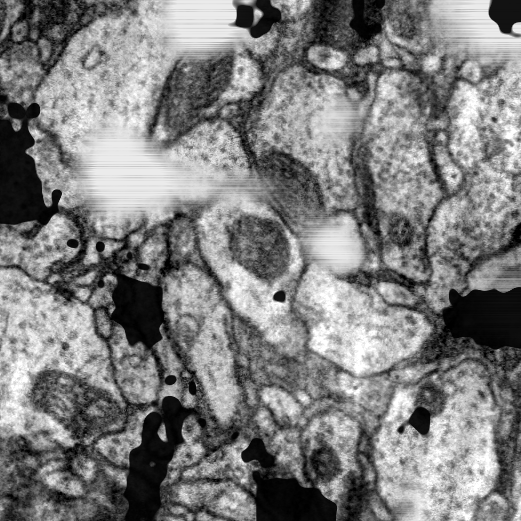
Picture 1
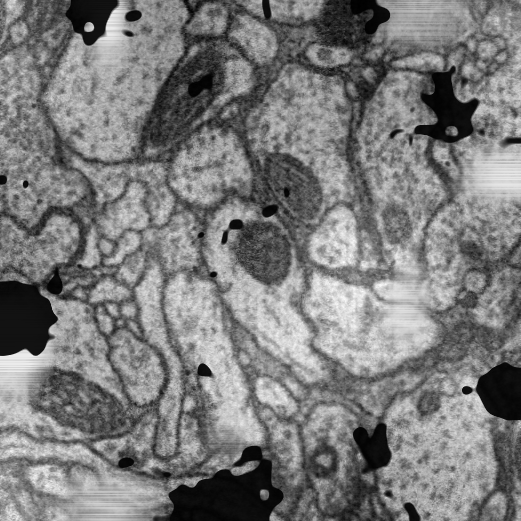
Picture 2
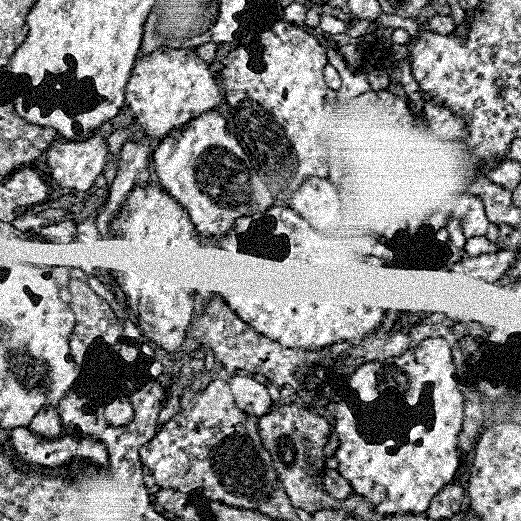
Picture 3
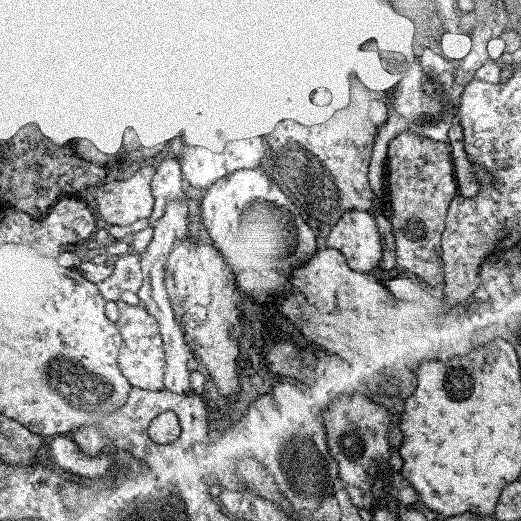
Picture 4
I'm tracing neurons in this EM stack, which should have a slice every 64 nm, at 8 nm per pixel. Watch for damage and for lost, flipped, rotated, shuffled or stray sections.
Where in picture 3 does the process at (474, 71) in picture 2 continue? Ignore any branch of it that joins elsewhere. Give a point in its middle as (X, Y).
(443, 24)

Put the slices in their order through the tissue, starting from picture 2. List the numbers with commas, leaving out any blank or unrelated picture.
2, 1, 4, 3

